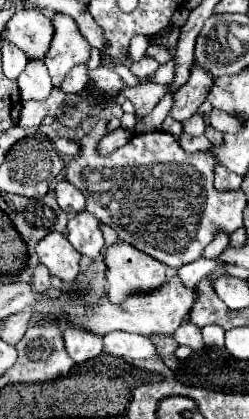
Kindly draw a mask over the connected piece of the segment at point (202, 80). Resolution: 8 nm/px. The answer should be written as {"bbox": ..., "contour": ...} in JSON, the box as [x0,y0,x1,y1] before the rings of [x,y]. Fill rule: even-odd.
{"bbox":[170,64,212,122],"contour":[[[194,64],[188,82],[182,88],[178,88],[178,92],[174,92],[174,106],[170,116],[180,122],[188,120],[206,100],[210,86],[212,86],[212,76],[206,74],[206,70],[198,68],[198,64]]]}

